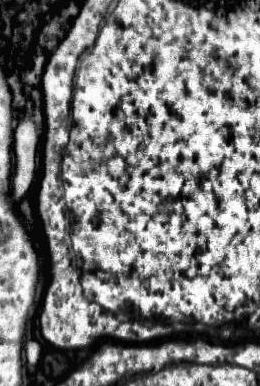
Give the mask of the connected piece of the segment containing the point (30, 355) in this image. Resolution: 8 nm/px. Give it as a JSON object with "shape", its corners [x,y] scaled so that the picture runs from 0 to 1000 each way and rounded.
{"shape":[[[104,876],[96,881],[96,927],[119,948],[135,948],[150,938],[150,922],[158,922],[158,891],[135,881],[135,876]]]}

